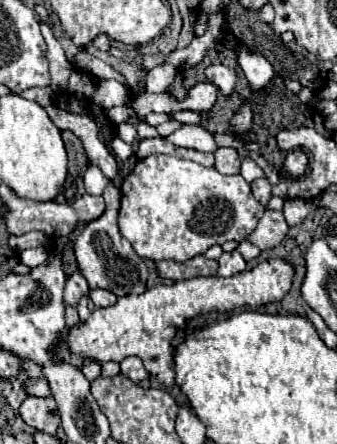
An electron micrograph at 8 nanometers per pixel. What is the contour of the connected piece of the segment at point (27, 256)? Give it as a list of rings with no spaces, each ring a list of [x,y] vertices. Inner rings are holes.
[[[43,247],[25,249],[23,253],[19,253],[19,261],[23,261],[23,265],[27,265],[29,269],[35,269],[47,261],[47,251]],[[21,255],[23,255],[23,259],[21,259]]]

